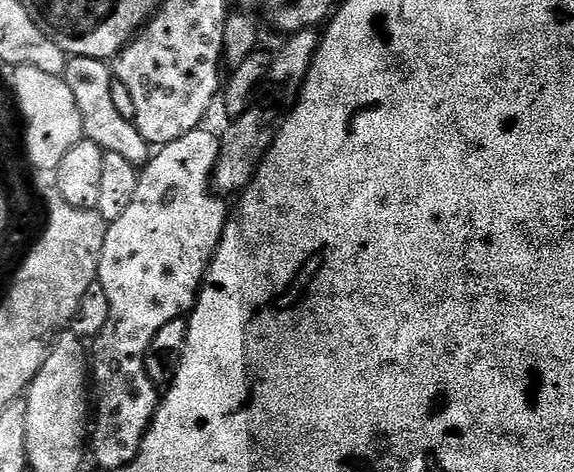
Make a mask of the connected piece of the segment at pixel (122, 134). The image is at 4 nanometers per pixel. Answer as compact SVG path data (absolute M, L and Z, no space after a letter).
M69 56L65 61L63 78L67 82L67 86L71 86L71 94L75 94L75 102L79 106L79 114L85 132L91 134L93 141L104 152L123 154L123 158L127 158L127 162L138 166L148 164L151 146L143 138L143 134L139 134L136 124L118 113L118 108L115 107L113 98L111 98L115 77L110 65L106 61L86 56Z

